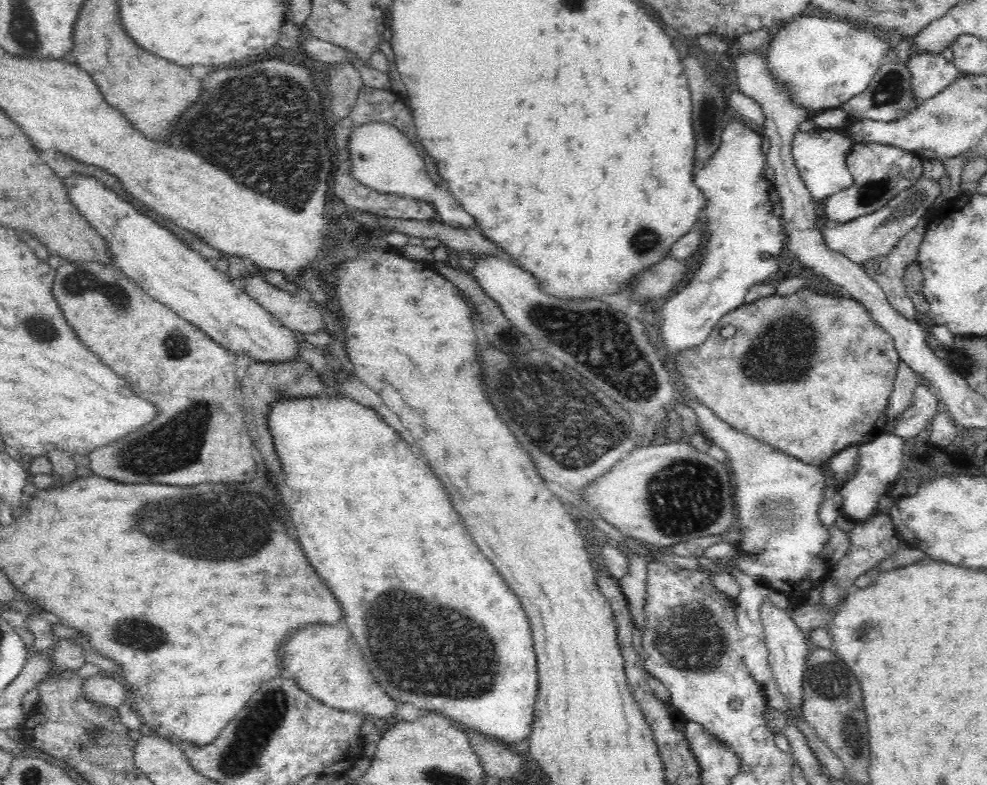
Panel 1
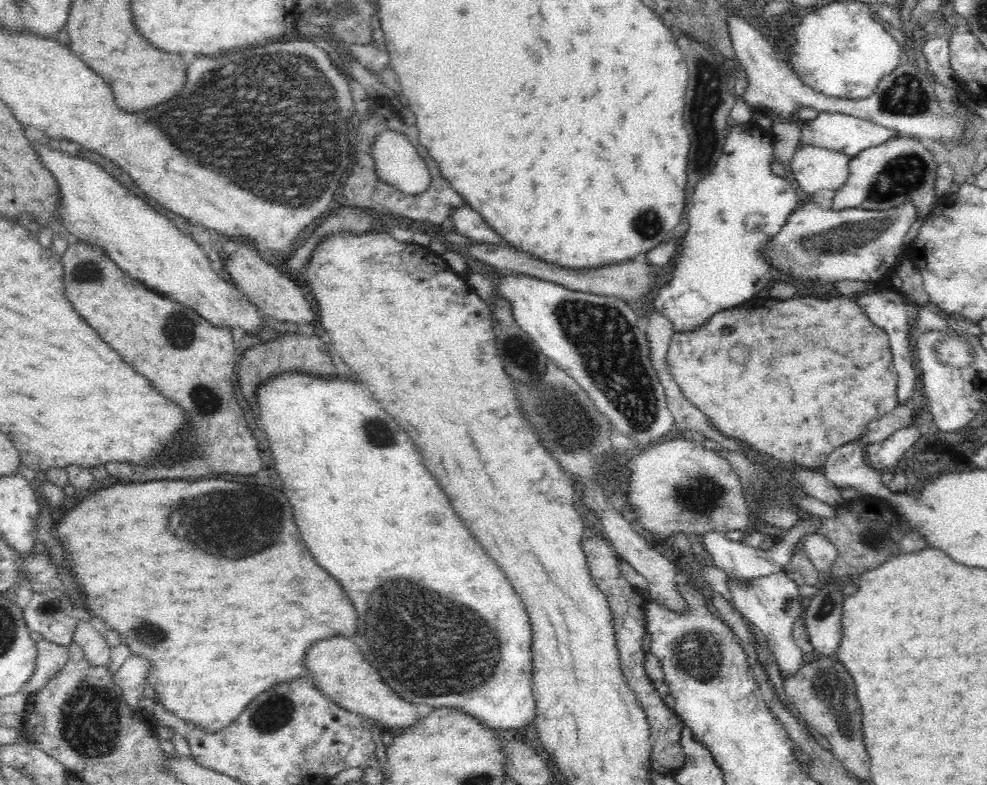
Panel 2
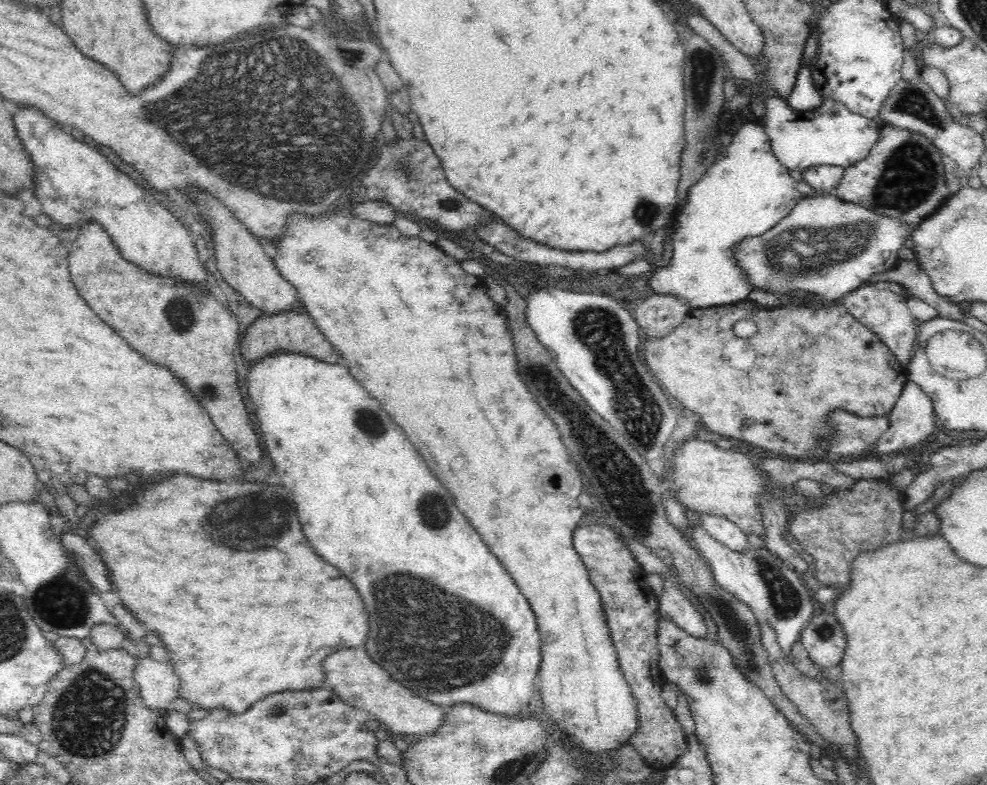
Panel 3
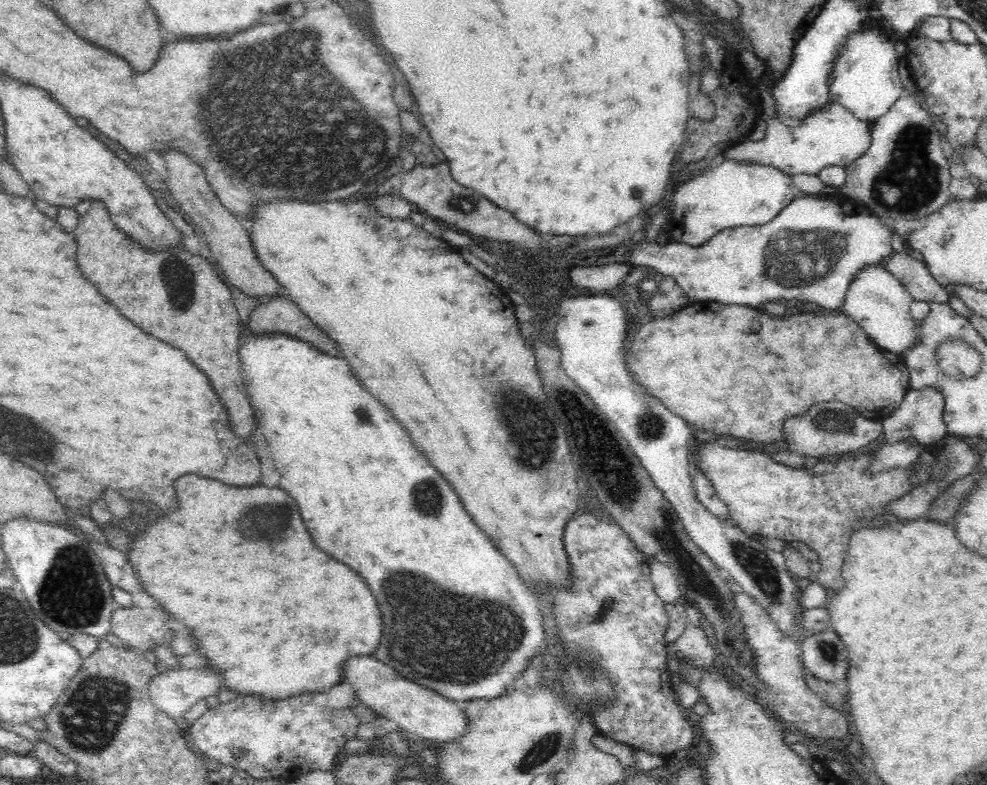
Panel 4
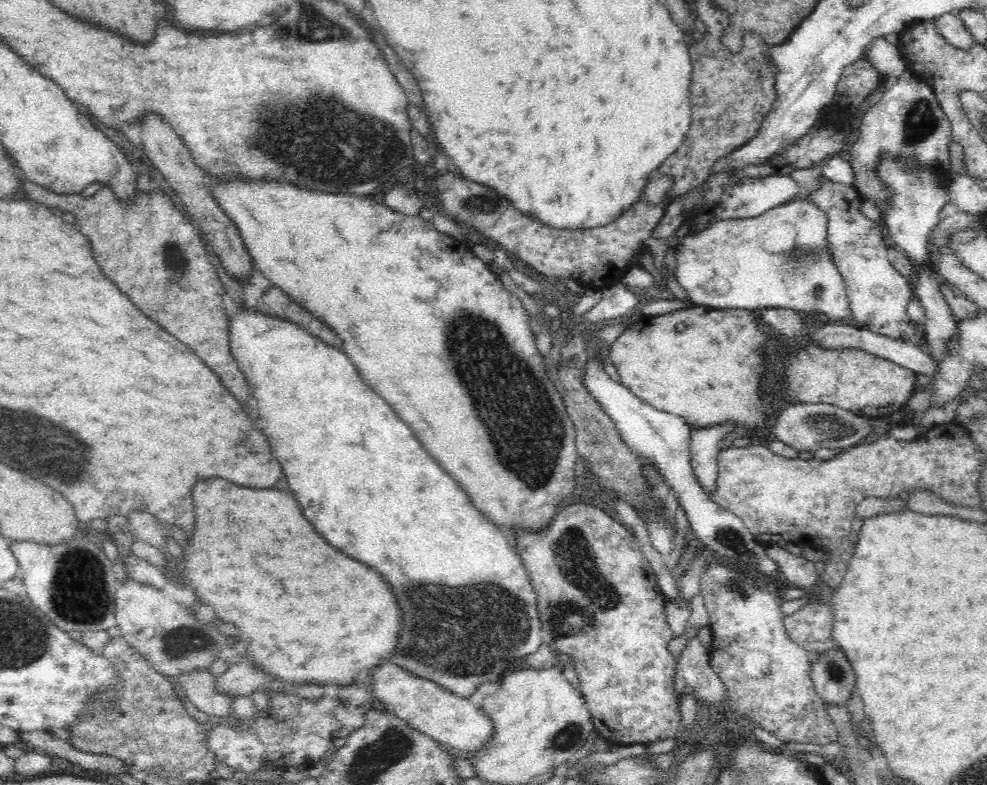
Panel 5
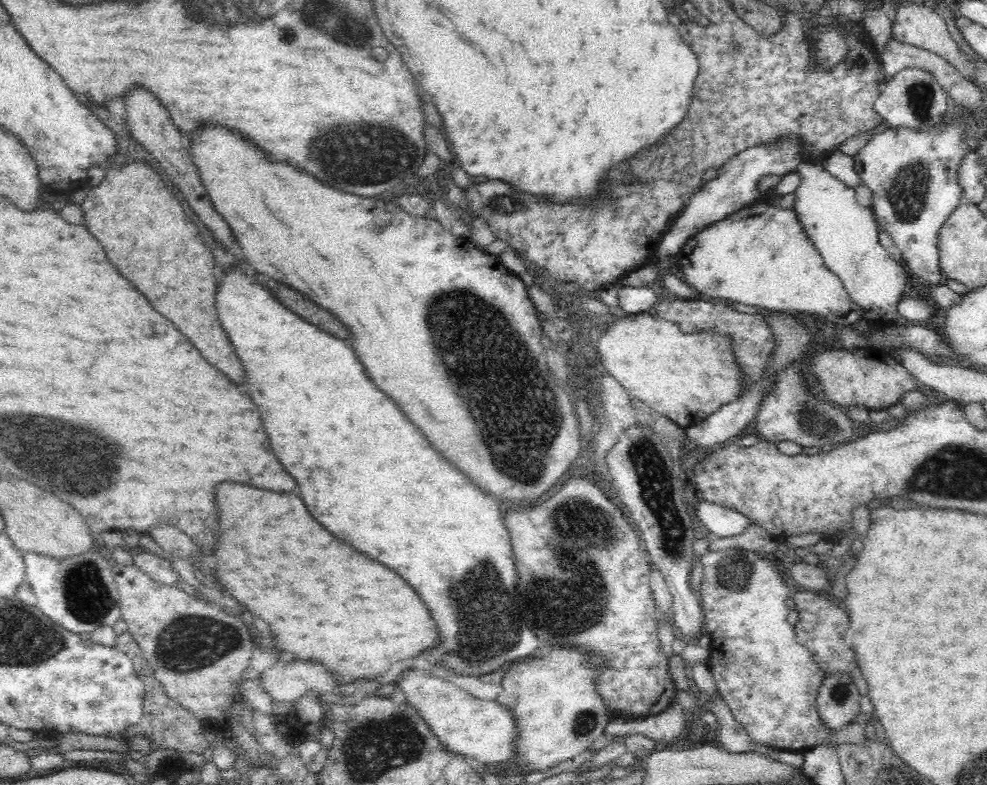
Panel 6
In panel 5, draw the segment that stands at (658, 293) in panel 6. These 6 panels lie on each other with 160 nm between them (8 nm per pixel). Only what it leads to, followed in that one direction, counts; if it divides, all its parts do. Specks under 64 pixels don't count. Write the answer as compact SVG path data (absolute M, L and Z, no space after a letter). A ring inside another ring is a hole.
M621 281L605 285L600 289L603 292L603 297L597 305L583 315L584 325L586 325L584 330L588 335L593 332L596 322L627 316L639 302L636 294L628 290Z

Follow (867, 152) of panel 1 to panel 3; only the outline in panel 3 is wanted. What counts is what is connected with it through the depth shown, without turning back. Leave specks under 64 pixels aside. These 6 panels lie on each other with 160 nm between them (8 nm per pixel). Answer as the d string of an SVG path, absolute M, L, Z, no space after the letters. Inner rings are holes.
M884 123L874 148L864 160L845 167L842 180L833 193L844 202L917 226L952 196L948 191L942 157L941 150L924 134Z

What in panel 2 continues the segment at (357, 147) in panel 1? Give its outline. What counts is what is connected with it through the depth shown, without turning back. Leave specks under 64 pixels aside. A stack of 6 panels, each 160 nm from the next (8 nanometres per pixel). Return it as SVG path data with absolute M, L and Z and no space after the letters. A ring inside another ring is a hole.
M393 130L382 132L372 146L372 157L374 157L374 165L376 165L376 175L384 183L396 187L403 194L416 196L425 192L431 184L431 172L425 160L418 154L416 147L410 144L410 140L400 132ZM466 203L454 208L450 217L454 222L455 232L469 237L473 242L510 245L502 236L498 235L498 232L494 231L494 228L484 221L480 213Z

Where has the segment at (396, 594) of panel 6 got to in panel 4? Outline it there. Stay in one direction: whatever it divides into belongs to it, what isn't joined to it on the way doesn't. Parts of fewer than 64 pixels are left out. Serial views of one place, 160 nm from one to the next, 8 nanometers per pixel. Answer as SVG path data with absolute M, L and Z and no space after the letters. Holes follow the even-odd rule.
M182 476L180 482L176 482L176 492L180 498L180 510L172 512L168 518L160 518L158 524L150 524L146 528L146 532L136 540L132 552L130 552L130 562L134 562L134 568L140 576L140 580L144 582L146 590L158 600L162 602L162 606L166 608L166 612L170 612L174 618L182 618L182 622L186 622L190 628L194 628L196 640L200 644L200 652L210 660L210 666L214 670L224 672L220 690L232 689L242 695L258 695L268 700L283 699L284 697L296 696L304 691L310 693L326 692L329 688L340 684L343 679L342 666L346 664L348 658L354 656L370 656L376 652L380 638L382 638L382 612L378 608L376 598L372 596L368 584L364 582L364 578L360 578L356 572L352 572L352 568L348 568L346 564L330 558L326 552L322 552L320 548L316 548L312 536L306 532L306 524L300 518L298 512L298 504L280 488L266 488L266 486L250 486L250 488L236 488L236 486L228 486L220 480L210 480L210 478L202 478L202 476ZM282 506L286 506L290 510L290 520L288 526L282 530Z

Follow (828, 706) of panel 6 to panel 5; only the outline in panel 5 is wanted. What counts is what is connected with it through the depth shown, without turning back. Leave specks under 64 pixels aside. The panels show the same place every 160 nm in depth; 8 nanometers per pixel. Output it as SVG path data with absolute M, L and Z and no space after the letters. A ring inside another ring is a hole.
M840 647L818 654L811 667L811 680L825 704L844 705L855 694L856 673Z

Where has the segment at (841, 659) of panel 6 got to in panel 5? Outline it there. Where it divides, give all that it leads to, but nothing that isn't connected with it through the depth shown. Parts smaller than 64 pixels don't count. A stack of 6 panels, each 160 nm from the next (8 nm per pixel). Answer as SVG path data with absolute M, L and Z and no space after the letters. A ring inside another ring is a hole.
M810 601L800 610L785 616L784 626L790 638L803 646L812 659L826 650L838 650L838 643L832 636L834 615L831 605Z

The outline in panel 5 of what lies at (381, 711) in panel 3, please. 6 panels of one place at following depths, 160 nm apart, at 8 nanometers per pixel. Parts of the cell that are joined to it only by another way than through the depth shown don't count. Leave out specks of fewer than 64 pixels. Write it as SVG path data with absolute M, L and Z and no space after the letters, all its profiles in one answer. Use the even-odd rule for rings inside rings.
M381 662L378 666L372 668L372 670L375 670L372 679L372 693L374 693L374 697L380 703L384 704L386 711L400 717L410 727L432 737L440 746L446 747L456 754L465 756L478 752L480 748L484 748L492 740L492 736L494 736L492 720L484 713L484 709L474 704L469 697L455 695L452 691L442 687L442 685L432 680L419 678L412 672L394 664L394 662L386 662L386 664L382 664Z

